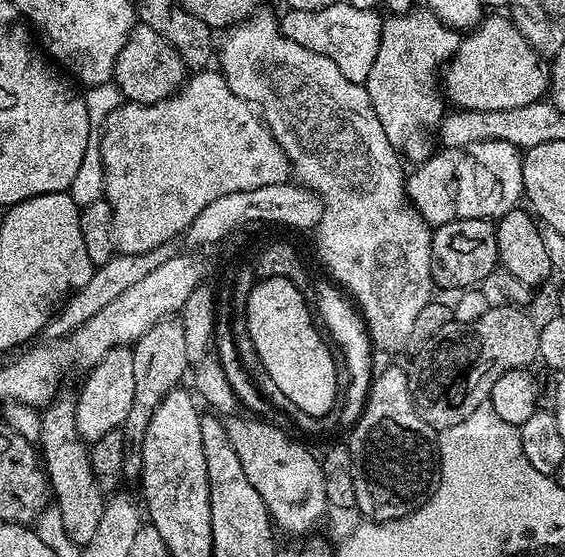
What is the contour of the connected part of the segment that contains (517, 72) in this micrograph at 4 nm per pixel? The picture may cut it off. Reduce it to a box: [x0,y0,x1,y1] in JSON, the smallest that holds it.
[441,16,549,112]

